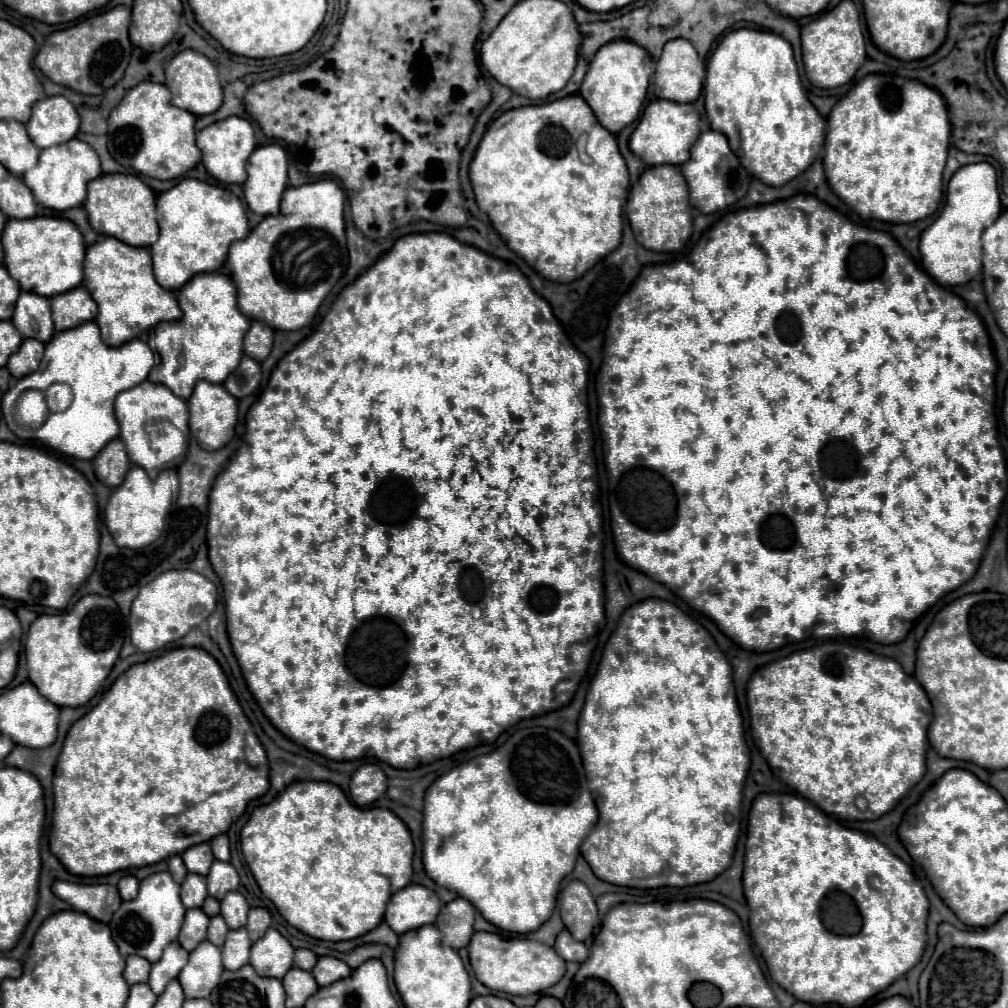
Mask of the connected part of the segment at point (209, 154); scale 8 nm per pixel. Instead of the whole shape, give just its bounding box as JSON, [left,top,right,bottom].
[197,116,257,184]

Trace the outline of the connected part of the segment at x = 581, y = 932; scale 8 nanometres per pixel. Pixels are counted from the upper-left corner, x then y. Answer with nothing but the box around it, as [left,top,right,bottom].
[559,880,597,942]

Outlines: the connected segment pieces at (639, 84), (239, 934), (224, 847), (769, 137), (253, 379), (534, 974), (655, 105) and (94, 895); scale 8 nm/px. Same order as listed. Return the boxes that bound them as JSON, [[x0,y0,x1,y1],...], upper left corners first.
[[579,40,655,134],[223,928,251,970],[209,834,231,862],[705,28,825,186],[223,356,261,398],[469,932,565,996],[629,100,699,166],[53,882,121,924]]

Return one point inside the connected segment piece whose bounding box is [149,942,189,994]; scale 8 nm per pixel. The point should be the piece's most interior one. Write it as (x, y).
(174, 958)

